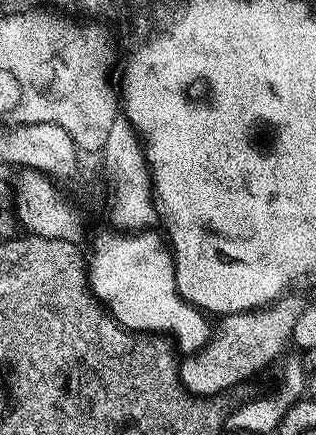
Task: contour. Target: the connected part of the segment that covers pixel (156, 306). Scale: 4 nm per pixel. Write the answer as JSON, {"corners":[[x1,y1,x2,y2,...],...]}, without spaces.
{"corners":[[155,233,113,234,115,235,96,237,95,256,90,256,89,259,89,282,95,298,120,327,126,327,128,331,144,333,169,333,180,352,200,351,211,338,213,327,212,324,207,324,208,316,204,312,194,307,192,303,184,303,179,296,179,290,175,284,175,260,168,244,162,238,159,240]]}

